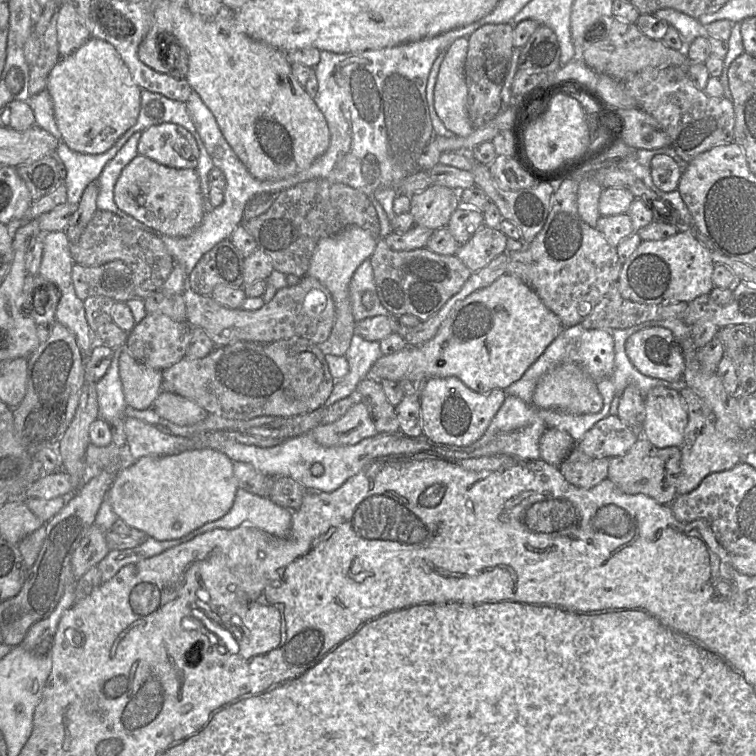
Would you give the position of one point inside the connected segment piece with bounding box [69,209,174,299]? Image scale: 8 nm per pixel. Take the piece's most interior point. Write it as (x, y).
(107, 237)

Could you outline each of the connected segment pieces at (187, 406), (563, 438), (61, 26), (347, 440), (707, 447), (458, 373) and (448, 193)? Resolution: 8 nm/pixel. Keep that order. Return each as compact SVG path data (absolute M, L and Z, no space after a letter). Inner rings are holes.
M166 390L160 392L152 407L161 418L179 426L196 424L208 415L197 403Z
M547 427L539 440L540 459L559 467L575 444L567 432Z
M64 4L59 10L57 38L61 57L71 55L91 38L90 31L72 5Z
M359 401L337 421L320 424L307 434L323 446L341 446L356 444L378 433L366 405Z
M682 386L679 394L687 410L687 424L680 445L681 463L676 477L677 496L695 489L709 474L727 471L743 460L746 448L742 440L731 440L720 434L715 425L713 412L706 402L691 388Z
M504 274L491 285L458 302L432 339L420 345L407 344L404 349L393 354L383 354L372 365L369 375L378 380L398 382L410 374L418 373L429 377L454 376L477 393L488 393L493 389L505 390L521 378L564 328L558 316L544 305L530 285Z
M437 184L410 197L415 223L432 230L447 227L451 215L461 205L458 191Z

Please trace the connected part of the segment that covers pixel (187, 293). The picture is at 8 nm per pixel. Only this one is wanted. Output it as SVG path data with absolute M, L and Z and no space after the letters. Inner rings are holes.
M305 275L295 285L279 289L273 299L257 310L231 309L216 302L211 295L204 296L185 288L182 293L186 305L186 321L192 327L202 328L216 346L238 341L271 343L291 337L302 337L323 344L332 331L336 307L330 291L315 277Z

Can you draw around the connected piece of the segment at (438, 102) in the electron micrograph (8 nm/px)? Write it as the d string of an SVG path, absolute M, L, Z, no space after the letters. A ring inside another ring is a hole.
M461 37L454 40L446 49L434 88L434 106L437 115L448 130L460 137L467 137L474 131L468 114L468 86L465 77L468 45L468 37Z

